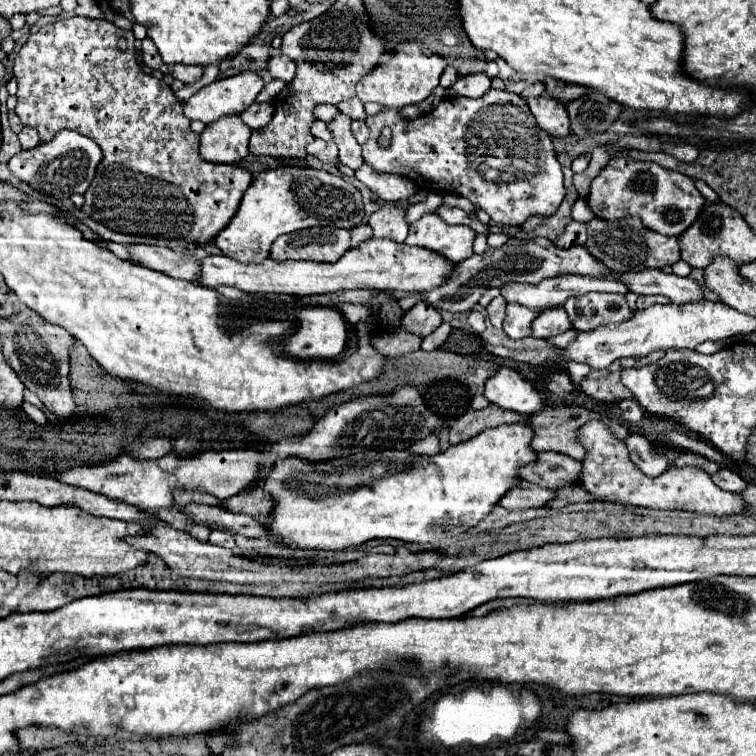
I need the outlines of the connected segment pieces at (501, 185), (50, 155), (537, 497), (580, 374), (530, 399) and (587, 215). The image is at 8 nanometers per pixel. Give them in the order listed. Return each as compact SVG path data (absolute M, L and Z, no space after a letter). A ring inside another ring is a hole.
M488 89L482 97L446 97L440 105L418 117L404 117L398 107L384 107L376 115L366 115L366 125L370 131L368 141L362 145L362 157L374 169L382 173L404 175L414 181L420 189L426 191L448 191L460 197L466 197L470 203L486 211L494 223L522 227L528 217L540 215L550 217L556 213L564 199L564 183L562 169L556 159L552 137L542 131L530 113L526 101L510 91ZM388 125L392 129L392 143L388 149L378 147L378 133Z
M64 129L64 131L58 131L52 141L40 143L40 147L20 151L18 155L14 155L8 167L16 177L26 181L40 193L64 199L74 193L80 193L80 195L86 193L88 185L96 175L96 167L100 161L102 161L102 151L90 137Z
M520 481L520 485L508 491L498 505L510 511L540 509L540 507L546 507L552 499L554 499L554 491L536 487L534 483L528 483L528 481Z
M570 363L570 379L572 379L572 383L574 383L574 387L580 391L580 381L590 373L590 367L588 365L580 365L580 363Z
M502 367L486 381L484 397L504 409L518 413L532 413L544 401L542 393L538 393L528 381L524 381L514 369L508 367Z
M578 199L578 201L574 203L574 207L572 207L572 219L582 221L582 223L588 223L588 221L594 219L594 213L590 211L586 199Z

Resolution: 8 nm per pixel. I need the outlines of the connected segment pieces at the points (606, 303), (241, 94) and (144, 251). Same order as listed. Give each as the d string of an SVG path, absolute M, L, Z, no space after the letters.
M586 293L572 297L564 303L566 313L576 331L592 331L600 325L622 323L632 317L632 309L628 307L624 295L614 293Z
M244 71L228 79L218 79L202 87L184 103L184 115L188 119L202 121L204 125L224 115L238 115L254 103L262 87L262 77L252 71Z
M132 245L128 247L128 251L136 255L140 263L148 269L154 269L184 281L200 279L200 259L186 257L166 247L150 247L150 245Z

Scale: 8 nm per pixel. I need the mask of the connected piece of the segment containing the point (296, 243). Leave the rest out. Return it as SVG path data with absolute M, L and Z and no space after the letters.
M314 227L314 229L302 229L296 233L280 235L272 243L270 257L278 263L290 261L290 259L334 263L350 247L352 247L350 233L346 229Z

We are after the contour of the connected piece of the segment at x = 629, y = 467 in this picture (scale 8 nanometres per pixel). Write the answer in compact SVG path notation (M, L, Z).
M594 421L580 429L580 441L584 443L588 455L582 461L584 469L580 475L580 485L588 489L600 501L616 501L622 505L648 507L648 509L670 509L670 511L692 511L698 515L728 517L734 513L746 513L748 503L734 493L722 491L714 485L710 475L698 467L672 467L660 477L646 477L630 459L626 445L616 439L604 423Z

